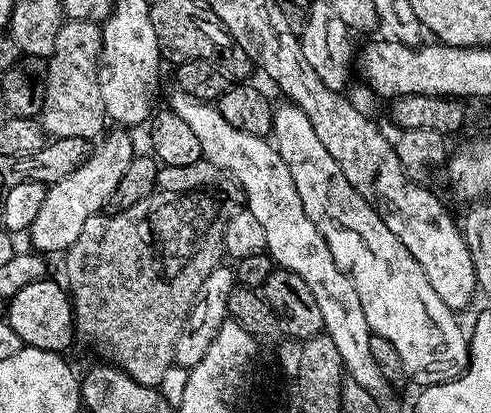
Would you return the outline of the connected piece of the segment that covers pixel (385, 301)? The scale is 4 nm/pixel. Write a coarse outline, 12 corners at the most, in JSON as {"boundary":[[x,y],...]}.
{"boundary":[[295,103],[275,148],[420,388],[473,361],[460,316],[360,198]]}

